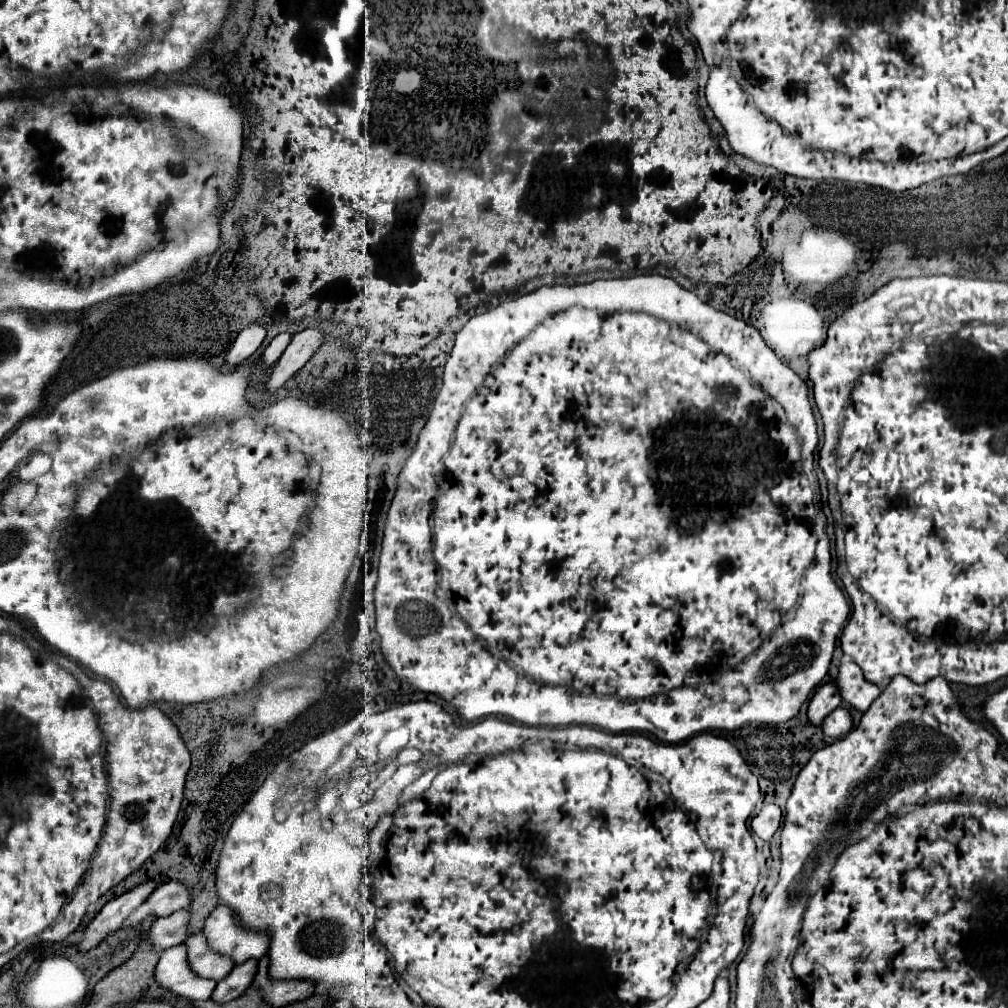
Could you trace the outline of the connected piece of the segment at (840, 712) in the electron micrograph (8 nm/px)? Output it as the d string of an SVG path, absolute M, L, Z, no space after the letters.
M839 706L835 712L831 712L823 724L823 734L829 736L829 738L841 738L843 734L847 734L851 728L853 728L853 718L851 718L851 712L843 706Z

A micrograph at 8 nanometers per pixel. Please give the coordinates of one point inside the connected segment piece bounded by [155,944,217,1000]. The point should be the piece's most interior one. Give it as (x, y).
(173, 972)

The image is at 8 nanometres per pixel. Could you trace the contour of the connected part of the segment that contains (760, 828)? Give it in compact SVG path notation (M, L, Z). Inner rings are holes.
M765 804L761 812L751 820L751 830L761 840L771 840L771 836L777 832L781 824L781 810L775 804Z

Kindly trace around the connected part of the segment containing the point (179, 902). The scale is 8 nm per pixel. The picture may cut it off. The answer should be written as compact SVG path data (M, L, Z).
M169 880L155 888L155 892L149 896L149 902L153 904L155 916L169 916L191 904L191 892L187 886L183 886L183 882Z

